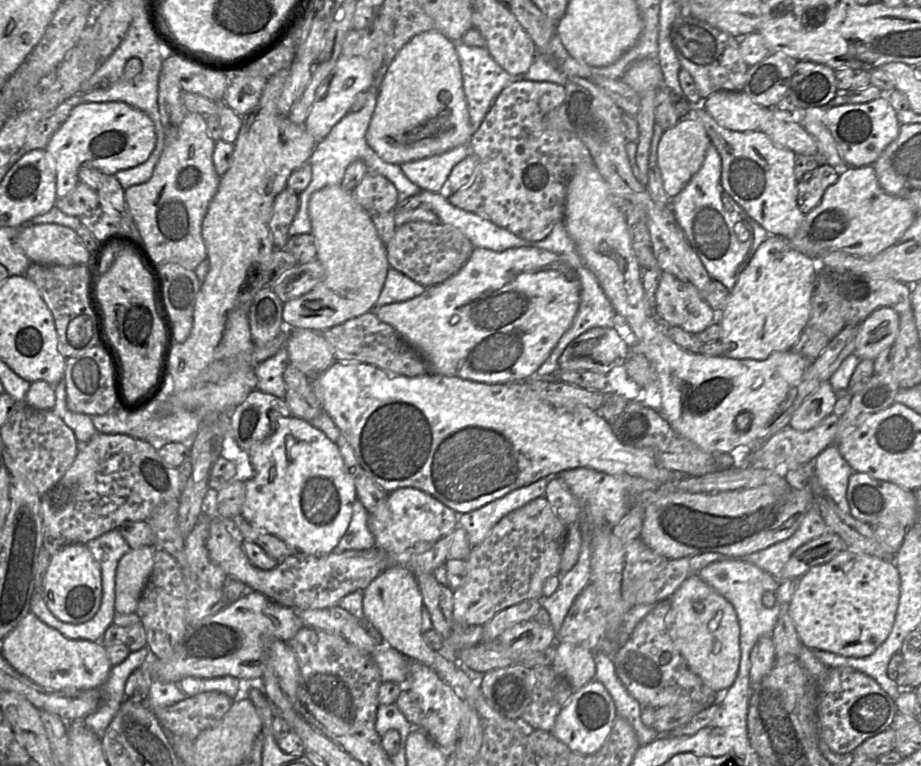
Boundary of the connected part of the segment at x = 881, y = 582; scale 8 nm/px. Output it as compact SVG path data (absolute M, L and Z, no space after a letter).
M845 548L829 562L812 567L798 580L797 589L788 604L788 613L795 625L796 631L803 645L812 650L823 650L841 656L863 658L871 655L886 640L890 634L898 609L900 598L900 576L894 561L878 558L869 554Z

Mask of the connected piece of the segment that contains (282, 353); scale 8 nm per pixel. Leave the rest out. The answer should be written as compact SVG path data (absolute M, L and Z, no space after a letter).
M286 347L260 363L255 371L258 378L257 389L263 393L285 399L286 385L283 373L289 363L289 354Z

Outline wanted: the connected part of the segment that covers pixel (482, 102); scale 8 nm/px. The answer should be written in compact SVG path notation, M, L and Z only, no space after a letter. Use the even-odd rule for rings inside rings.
M460 41L454 42L454 44L460 62L463 90L467 101L472 134L474 134L498 95L514 77L492 58L486 47L468 46Z

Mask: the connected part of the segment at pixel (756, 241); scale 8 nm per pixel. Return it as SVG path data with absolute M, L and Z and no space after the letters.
M710 144L701 168L684 189L671 199L671 209L687 241L709 276L731 291L758 247L770 235L724 190L721 184L721 157Z

